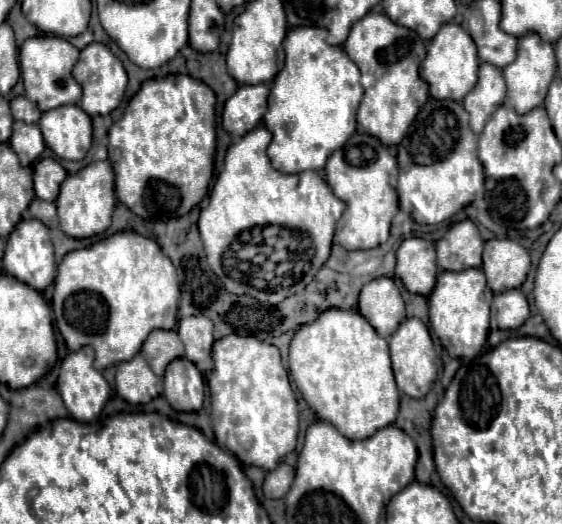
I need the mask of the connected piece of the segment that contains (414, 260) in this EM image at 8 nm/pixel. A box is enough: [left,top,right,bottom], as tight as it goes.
[396,237,436,297]

